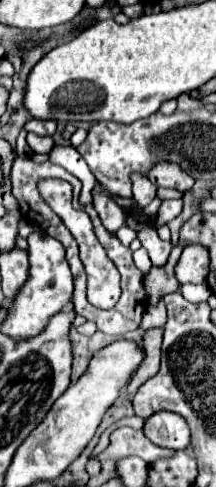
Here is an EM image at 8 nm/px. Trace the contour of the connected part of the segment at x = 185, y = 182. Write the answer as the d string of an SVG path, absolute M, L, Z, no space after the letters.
M170 161L156 163L152 171L148 171L148 179L156 187L172 187L178 191L188 191L194 185L194 179L186 171L176 167L176 163L170 163Z

